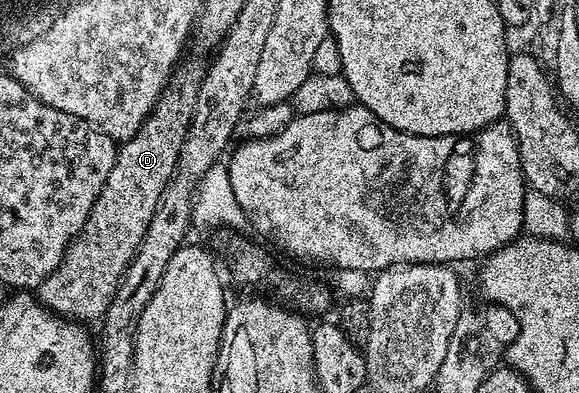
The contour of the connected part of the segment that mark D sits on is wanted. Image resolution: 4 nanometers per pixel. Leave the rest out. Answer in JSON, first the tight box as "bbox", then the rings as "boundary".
{"bbox":[35,57,206,321],"boundary":[[[188,57],[182,58],[175,68],[175,74],[172,76],[171,82],[166,86],[165,90],[161,92],[161,96],[157,98],[157,103],[153,106],[152,113],[145,118],[143,125],[135,133],[135,137],[124,140],[124,142],[118,146],[115,165],[111,165],[111,173],[107,173],[107,181],[103,181],[103,189],[99,193],[99,197],[95,201],[95,205],[91,209],[91,213],[87,217],[87,221],[83,225],[83,229],[77,236],[75,236],[75,238],[73,238],[73,242],[70,243],[68,249],[66,249],[63,261],[59,261],[57,268],[55,268],[53,272],[51,272],[50,275],[48,275],[47,278],[45,278],[44,281],[35,288],[37,298],[41,300],[42,305],[44,305],[44,307],[49,311],[53,311],[55,314],[61,315],[64,319],[68,319],[70,321],[86,321],[85,319],[94,319],[94,321],[97,321],[104,316],[106,309],[111,305],[111,301],[119,289],[121,278],[125,276],[125,271],[131,265],[131,261],[135,257],[135,253],[143,241],[143,233],[147,233],[147,225],[151,225],[151,217],[155,217],[155,209],[159,205],[159,201],[163,197],[163,193],[167,189],[167,185],[173,180],[173,175],[177,171],[177,162],[181,156],[183,141],[187,137],[189,126],[193,120],[193,110],[197,104],[197,94],[201,88],[201,82],[205,79],[206,70],[206,60],[188,59]]]}

